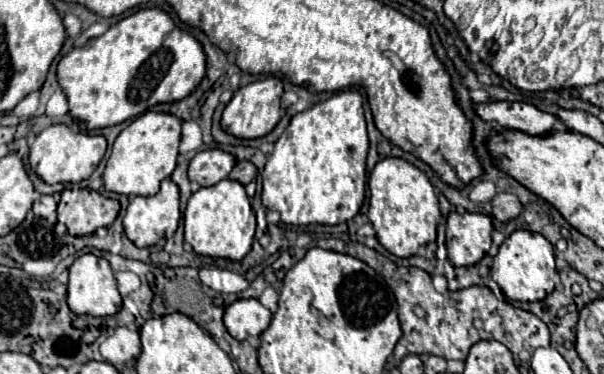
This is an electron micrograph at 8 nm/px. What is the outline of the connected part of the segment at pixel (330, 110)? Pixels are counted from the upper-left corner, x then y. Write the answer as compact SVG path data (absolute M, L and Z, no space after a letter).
M343 90L329 100L315 104L313 108L299 112L291 118L285 132L275 142L275 150L269 156L263 170L263 206L279 212L281 222L293 226L307 224L341 224L349 222L361 208L365 198L365 158L369 150L367 126L363 116L363 98L357 90Z

